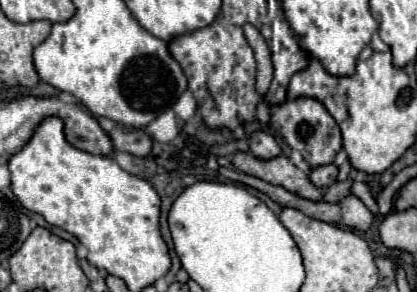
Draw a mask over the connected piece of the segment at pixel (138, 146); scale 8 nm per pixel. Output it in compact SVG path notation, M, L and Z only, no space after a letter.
M113 129L109 135L111 135L113 145L115 145L117 151L129 151L135 157L147 157L151 153L153 141L141 129L131 129L129 133L123 133L119 129Z

